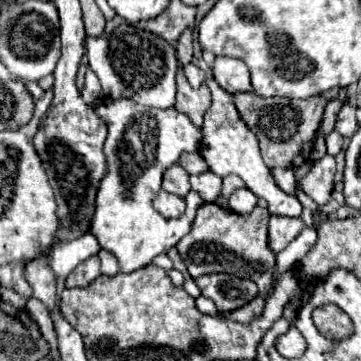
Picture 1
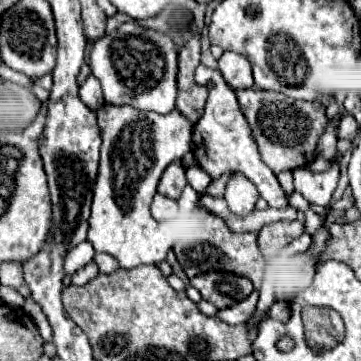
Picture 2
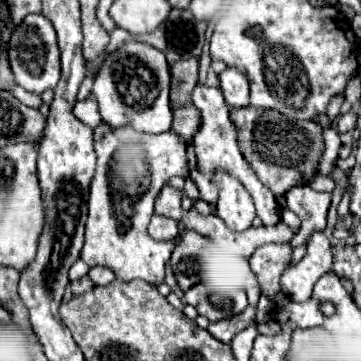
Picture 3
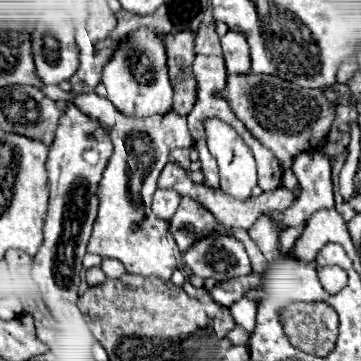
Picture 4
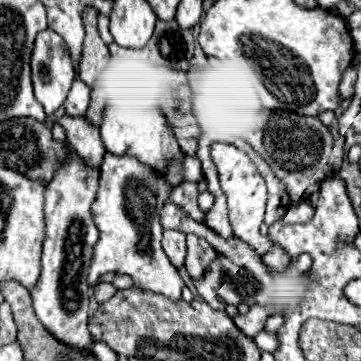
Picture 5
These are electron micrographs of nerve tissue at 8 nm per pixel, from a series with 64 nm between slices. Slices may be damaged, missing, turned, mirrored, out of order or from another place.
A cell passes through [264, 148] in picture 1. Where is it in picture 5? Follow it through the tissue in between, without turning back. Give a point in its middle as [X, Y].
[300, 149]

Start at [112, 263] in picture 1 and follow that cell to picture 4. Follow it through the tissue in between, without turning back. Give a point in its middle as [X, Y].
[112, 269]

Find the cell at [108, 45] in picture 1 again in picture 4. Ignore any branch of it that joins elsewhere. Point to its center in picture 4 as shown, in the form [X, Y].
[138, 82]

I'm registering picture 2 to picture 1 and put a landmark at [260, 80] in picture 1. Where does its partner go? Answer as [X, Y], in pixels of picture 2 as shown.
[264, 78]

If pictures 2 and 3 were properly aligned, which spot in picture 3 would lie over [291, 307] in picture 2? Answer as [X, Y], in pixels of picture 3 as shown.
[285, 325]

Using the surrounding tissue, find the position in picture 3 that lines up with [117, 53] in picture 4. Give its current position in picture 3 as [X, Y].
[110, 74]

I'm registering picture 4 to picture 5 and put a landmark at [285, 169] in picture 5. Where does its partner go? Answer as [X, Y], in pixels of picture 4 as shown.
[273, 135]

